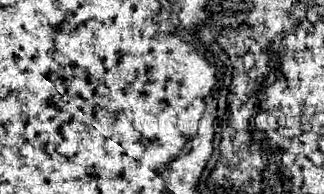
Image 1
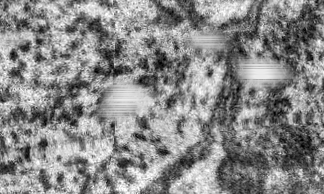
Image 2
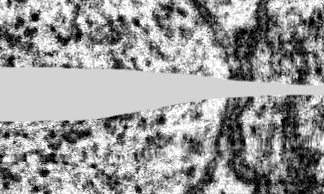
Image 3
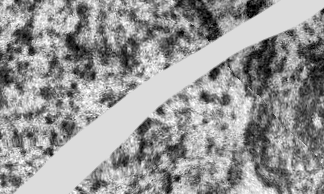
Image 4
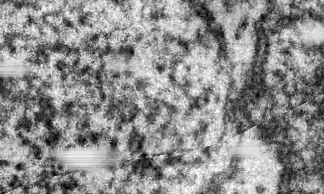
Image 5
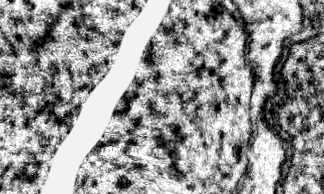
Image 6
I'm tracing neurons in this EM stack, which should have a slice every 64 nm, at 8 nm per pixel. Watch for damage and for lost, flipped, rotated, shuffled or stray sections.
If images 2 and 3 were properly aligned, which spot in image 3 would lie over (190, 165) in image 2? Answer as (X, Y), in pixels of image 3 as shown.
(188, 193)

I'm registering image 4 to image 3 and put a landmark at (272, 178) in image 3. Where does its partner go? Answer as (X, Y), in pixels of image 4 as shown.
(289, 193)

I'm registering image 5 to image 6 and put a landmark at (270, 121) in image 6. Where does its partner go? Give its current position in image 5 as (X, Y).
(249, 117)

